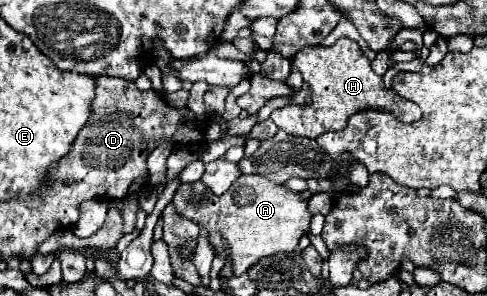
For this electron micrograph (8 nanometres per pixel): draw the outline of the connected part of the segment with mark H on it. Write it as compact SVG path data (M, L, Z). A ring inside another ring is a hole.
M339 38L337 44L329 48L323 48L323 46L307 48L293 58L293 66L303 74L303 80L311 84L313 102L307 108L283 106L271 114L271 120L291 136L315 140L325 132L343 130L347 126L347 120L353 114L363 112L367 108L389 112L405 124L417 122L423 116L421 108L415 102L405 100L393 90L385 88L383 78L373 72L369 58L361 54L359 44L349 38Z

